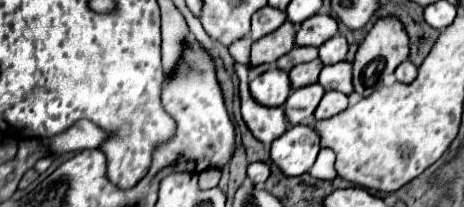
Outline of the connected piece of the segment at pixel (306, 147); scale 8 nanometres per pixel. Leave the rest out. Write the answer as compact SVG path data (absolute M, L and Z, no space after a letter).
M311 125L289 127L283 137L273 141L271 159L289 177L307 173L319 153L319 133Z

